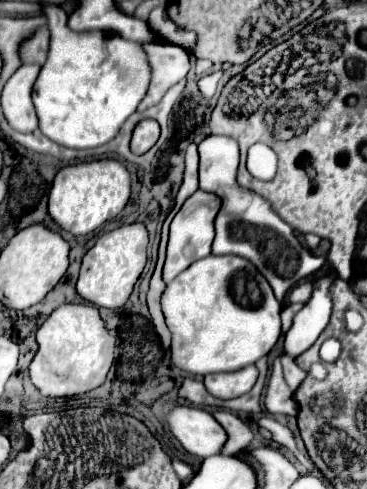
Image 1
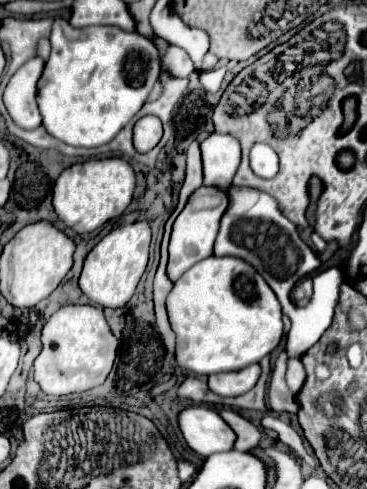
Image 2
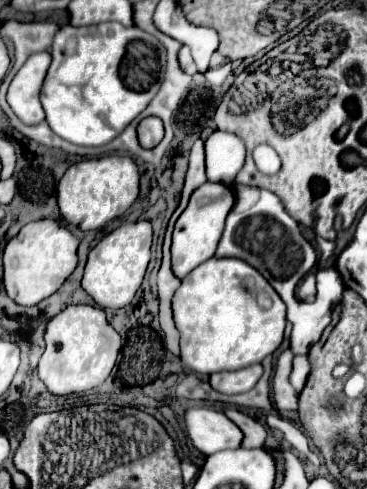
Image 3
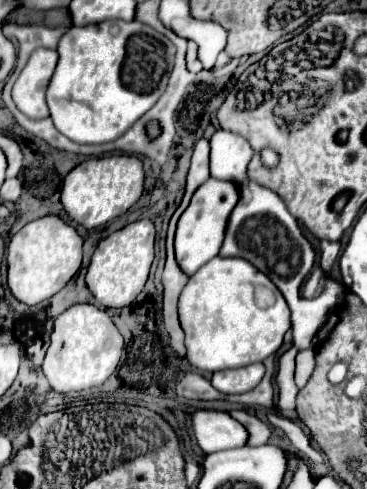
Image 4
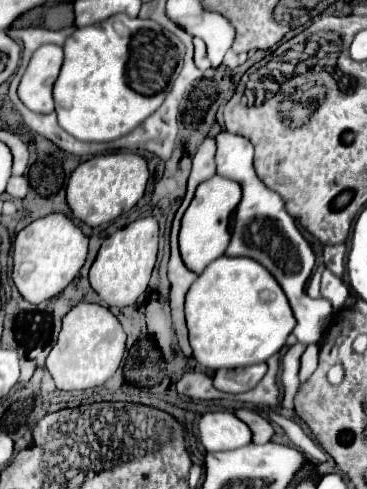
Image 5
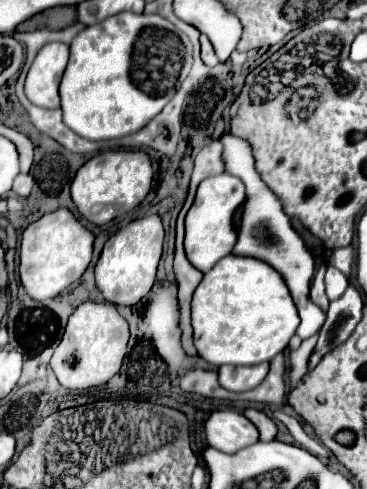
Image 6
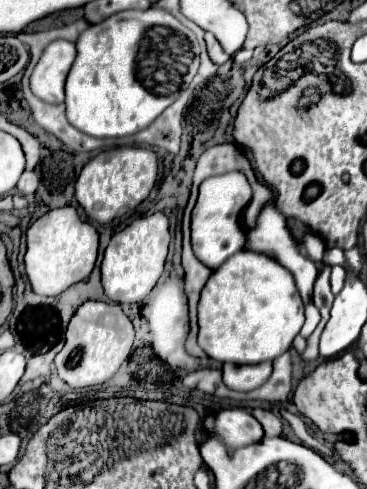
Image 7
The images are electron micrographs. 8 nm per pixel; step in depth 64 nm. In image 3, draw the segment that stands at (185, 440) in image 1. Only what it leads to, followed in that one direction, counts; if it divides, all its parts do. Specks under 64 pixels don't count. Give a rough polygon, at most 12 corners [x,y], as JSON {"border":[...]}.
{"border":[[212,408],[184,414],[188,438],[204,456],[238,448],[242,432]]}

